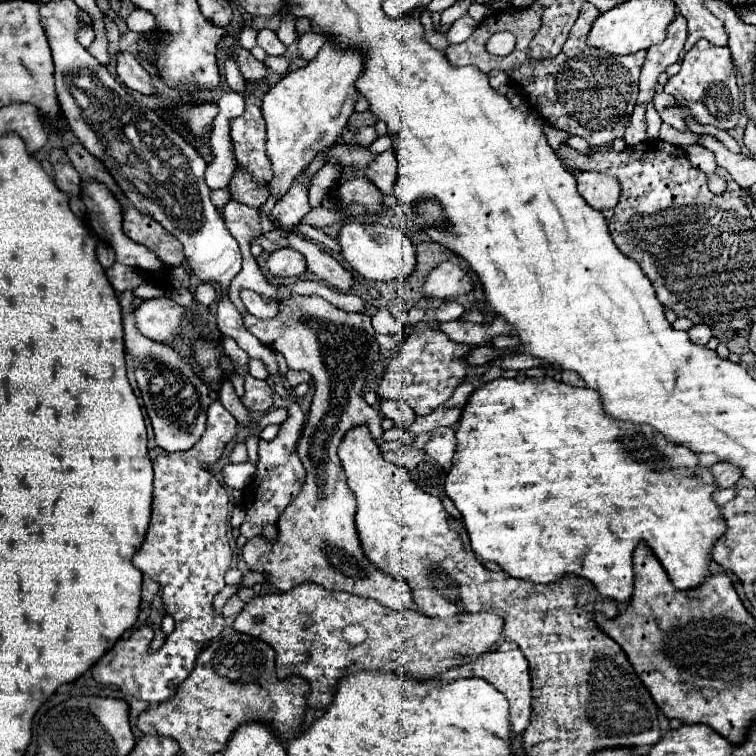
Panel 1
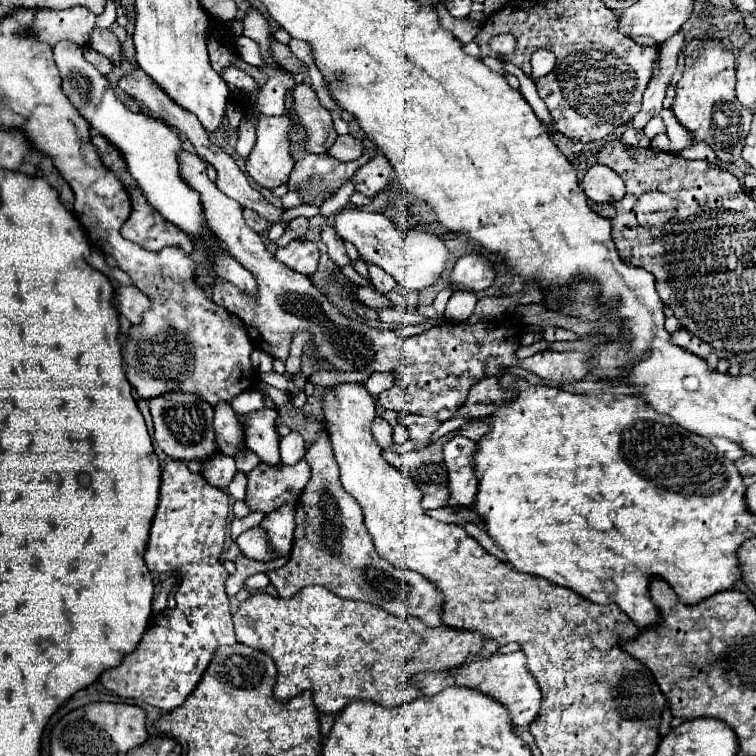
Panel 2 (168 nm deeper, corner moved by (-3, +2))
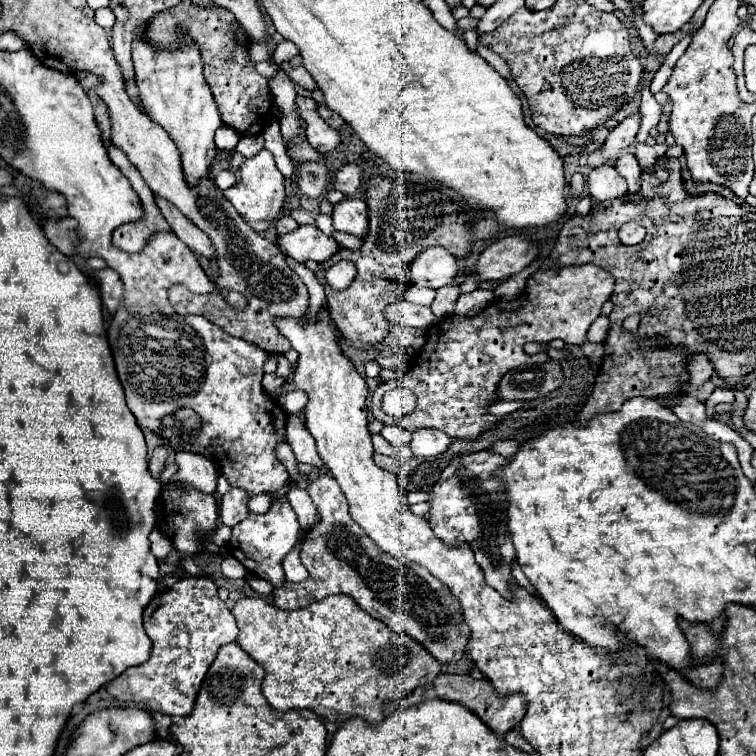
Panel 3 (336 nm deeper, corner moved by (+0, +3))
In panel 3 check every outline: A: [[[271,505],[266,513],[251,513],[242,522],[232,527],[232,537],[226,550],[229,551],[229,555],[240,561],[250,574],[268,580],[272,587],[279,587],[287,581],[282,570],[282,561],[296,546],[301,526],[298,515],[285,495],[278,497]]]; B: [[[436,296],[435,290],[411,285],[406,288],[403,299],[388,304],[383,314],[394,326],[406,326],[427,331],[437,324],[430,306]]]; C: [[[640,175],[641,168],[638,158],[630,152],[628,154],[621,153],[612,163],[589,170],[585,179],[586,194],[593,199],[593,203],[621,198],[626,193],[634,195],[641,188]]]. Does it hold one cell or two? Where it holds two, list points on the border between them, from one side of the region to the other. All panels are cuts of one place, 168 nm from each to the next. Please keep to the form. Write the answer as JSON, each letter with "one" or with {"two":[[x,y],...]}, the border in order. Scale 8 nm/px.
{"A":"one","B":{"two":[[403,299],[416,303],[429,307]]},"C":{"two":[[612,163],[625,180],[627,193]]}}

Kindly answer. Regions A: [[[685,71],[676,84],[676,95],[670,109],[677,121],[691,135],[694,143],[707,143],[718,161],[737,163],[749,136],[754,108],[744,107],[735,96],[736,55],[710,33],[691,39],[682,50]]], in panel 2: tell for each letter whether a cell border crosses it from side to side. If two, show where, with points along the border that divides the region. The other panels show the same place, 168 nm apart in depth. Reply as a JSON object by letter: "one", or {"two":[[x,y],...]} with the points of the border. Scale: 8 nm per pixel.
{"A":"one"}

